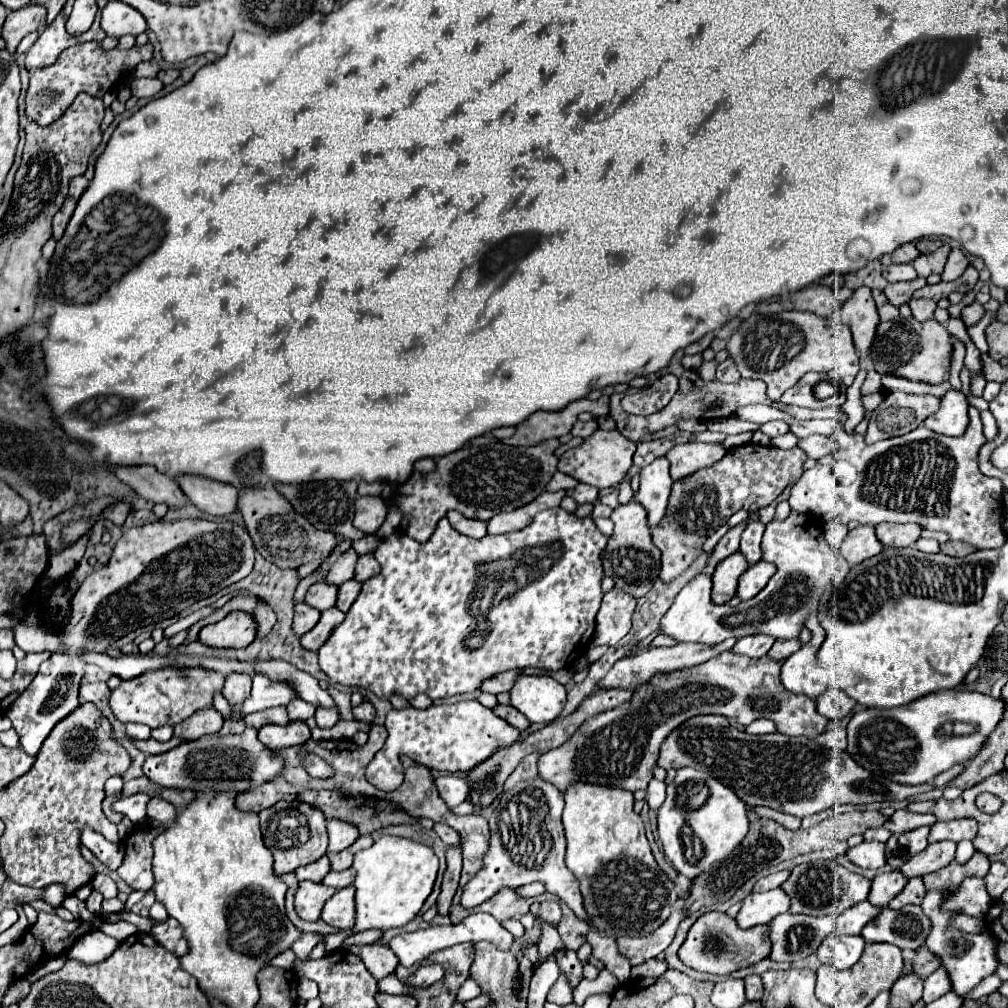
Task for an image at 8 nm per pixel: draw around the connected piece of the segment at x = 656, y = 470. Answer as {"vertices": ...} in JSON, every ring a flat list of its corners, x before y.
{"vertices":[[664,456,656,458,652,464,642,468,640,490,634,494,634,500,642,502,642,506,646,508,650,528,656,528,658,520,662,520,662,516,666,514,670,486,670,462]]}

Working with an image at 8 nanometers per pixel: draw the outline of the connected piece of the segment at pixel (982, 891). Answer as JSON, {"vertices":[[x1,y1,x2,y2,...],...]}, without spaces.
{"vertices":[[970,876,970,878,964,878,960,890,956,892,954,898,950,898,950,902,944,904,944,908,946,910,960,910,970,916,982,916,988,912,990,902,992,900,986,892,984,878]]}

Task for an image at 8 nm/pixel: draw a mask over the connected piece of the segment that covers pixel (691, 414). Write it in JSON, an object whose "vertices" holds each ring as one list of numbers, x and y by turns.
{"vertices":[[678,350,666,368,670,368,670,374,678,376,680,380,680,386,678,386,678,392,672,396,670,404,666,408,662,408,660,412,656,414,650,414,650,416,634,416,634,414,628,414,622,410,620,406,620,398,622,394,612,394,612,402,610,402,610,416,614,418,616,422,616,428,622,432,622,436,630,438,632,442,640,440,642,436,646,434,652,434,652,432,658,432,666,426,672,426,676,424,678,420,690,420,690,418,696,418,696,420,712,420,712,418,730,418,738,408,742,406,748,406,748,404,772,404,768,398,766,398,766,384,762,380,740,380,738,384,722,384,722,382,698,382,698,374,696,370,686,370,680,360,682,360,684,352]]}

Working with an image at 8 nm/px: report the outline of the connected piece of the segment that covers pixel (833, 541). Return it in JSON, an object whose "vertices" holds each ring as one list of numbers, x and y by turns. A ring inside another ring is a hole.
{"vertices":[[829,520,824,525,824,539,836,549,839,549,848,532,848,527,836,520]]}

